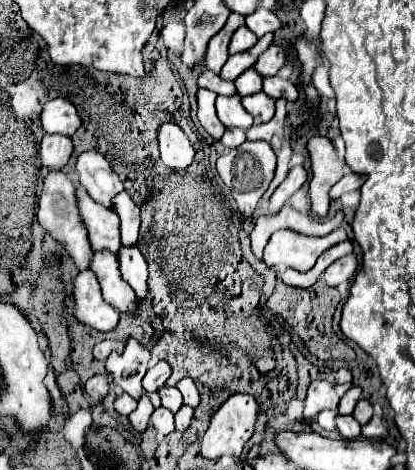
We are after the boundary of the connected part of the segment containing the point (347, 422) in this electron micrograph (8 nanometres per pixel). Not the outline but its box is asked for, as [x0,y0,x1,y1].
[335,415,361,439]

